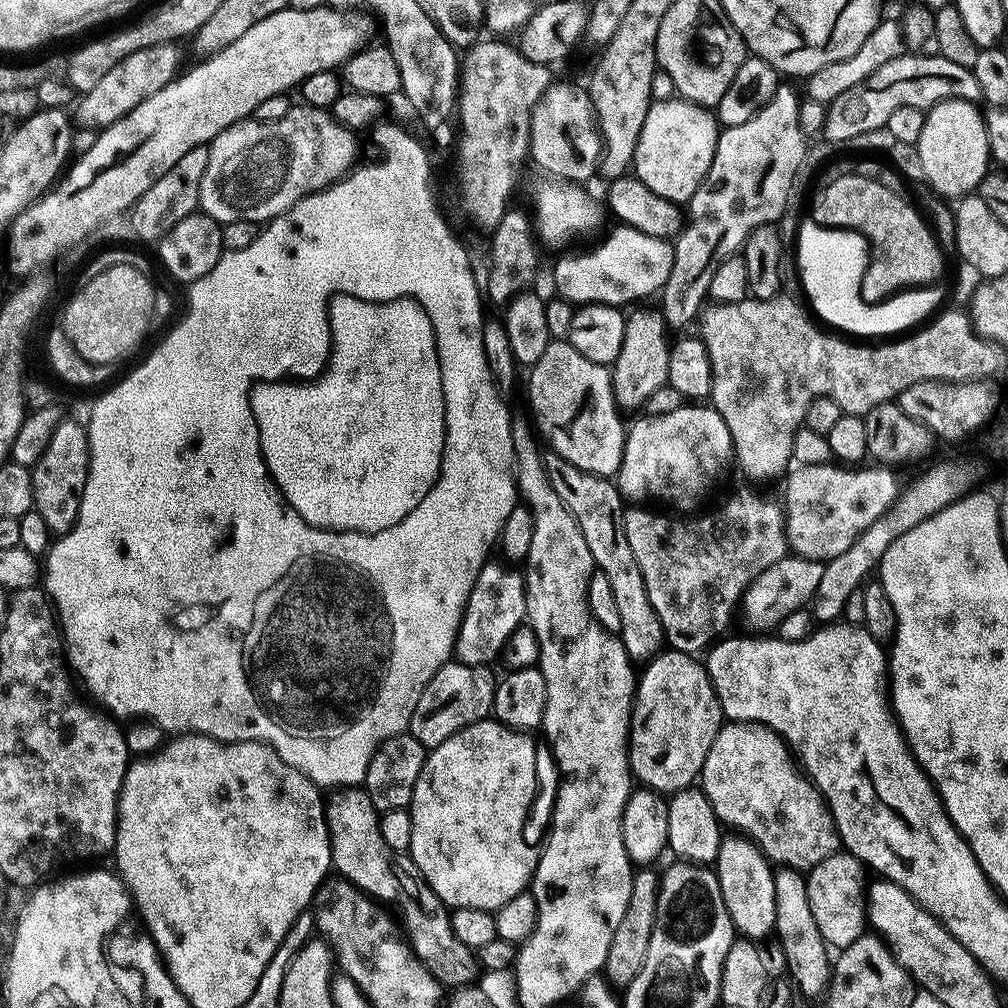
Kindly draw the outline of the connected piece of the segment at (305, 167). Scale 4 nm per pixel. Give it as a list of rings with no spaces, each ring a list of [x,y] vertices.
[[[305,103],[293,106],[286,118],[278,118],[278,122],[262,122],[255,118],[239,120],[207,145],[210,162],[206,162],[206,174],[202,174],[199,211],[217,220],[221,226],[243,220],[272,220],[293,208],[299,200],[331,188],[336,181],[349,175],[357,163],[356,136],[357,133],[331,111]]]

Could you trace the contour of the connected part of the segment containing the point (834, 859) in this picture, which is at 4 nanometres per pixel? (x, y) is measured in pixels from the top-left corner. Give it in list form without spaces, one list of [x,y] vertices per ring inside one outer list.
[[[838,850],[807,873],[810,914],[814,914],[814,922],[818,922],[818,930],[829,949],[844,949],[866,932],[869,918],[864,872],[866,865],[857,856],[847,850]]]

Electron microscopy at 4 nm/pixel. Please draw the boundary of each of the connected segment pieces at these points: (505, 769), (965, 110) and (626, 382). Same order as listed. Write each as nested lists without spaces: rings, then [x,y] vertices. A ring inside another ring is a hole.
[[[495,718],[479,720],[446,738],[424,757],[410,805],[412,833],[408,852],[433,894],[449,909],[495,910],[532,883],[538,852],[524,837],[524,823],[536,800],[536,744],[528,736],[527,731],[509,728]]]
[[[941,100],[933,108],[927,109],[922,126],[922,138],[916,144],[921,155],[924,171],[923,179],[933,188],[940,198],[959,198],[975,193],[980,186],[980,179],[990,171],[990,153],[988,151],[988,125],[985,113],[976,109],[970,100]]]
[[[659,311],[636,312],[629,315],[624,322],[622,350],[615,364],[611,365],[612,394],[617,405],[624,408],[643,409],[654,390],[665,387],[668,383],[668,340],[664,317]]]

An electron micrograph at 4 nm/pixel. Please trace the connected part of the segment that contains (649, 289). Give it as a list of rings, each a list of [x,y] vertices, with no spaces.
[[[619,225],[591,253],[560,259],[554,268],[557,295],[575,305],[590,303],[612,307],[661,291],[674,266],[675,245],[665,237],[646,235],[628,225]]]

